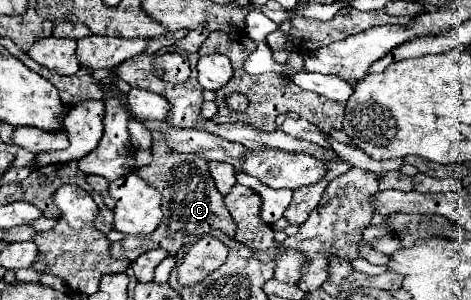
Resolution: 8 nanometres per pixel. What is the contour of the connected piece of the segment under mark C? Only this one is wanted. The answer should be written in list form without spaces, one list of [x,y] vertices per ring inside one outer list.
[[[154,134],[152,138],[152,156],[154,160],[148,166],[142,166],[138,172],[140,178],[144,178],[148,184],[152,184],[160,194],[162,194],[162,224],[152,232],[144,236],[124,236],[120,242],[112,242],[110,246],[110,256],[114,260],[130,260],[134,262],[140,254],[154,250],[154,248],[164,248],[168,254],[176,254],[182,246],[194,244],[200,240],[210,230],[220,230],[228,234],[230,238],[236,234],[236,224],[222,202],[224,196],[216,190],[214,180],[208,172],[208,160],[202,160],[202,156],[194,154],[178,154],[174,152],[162,136]]]

